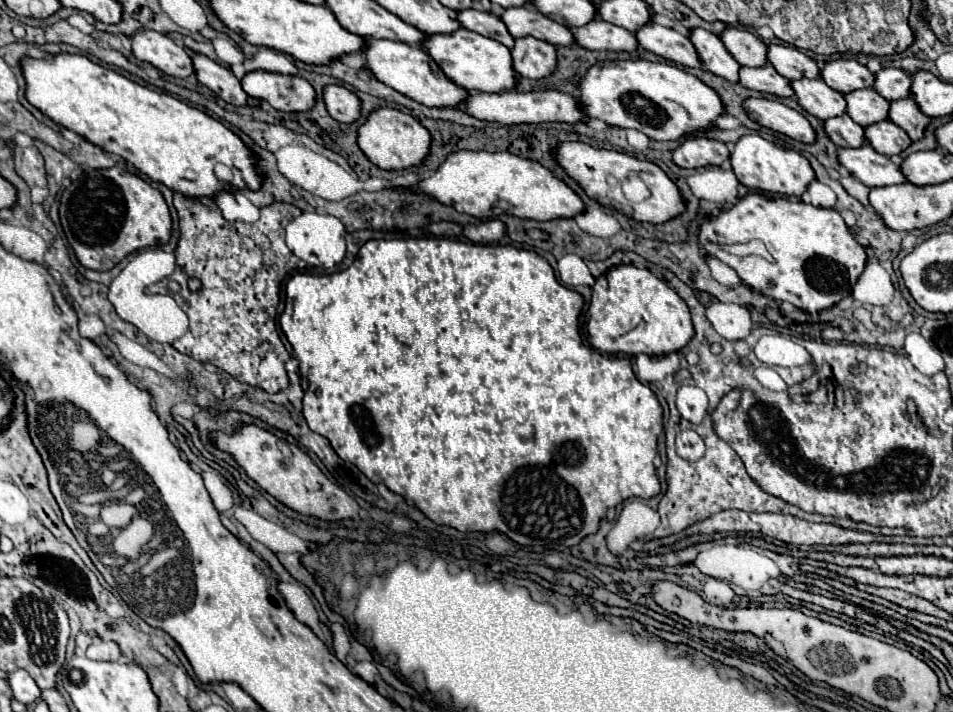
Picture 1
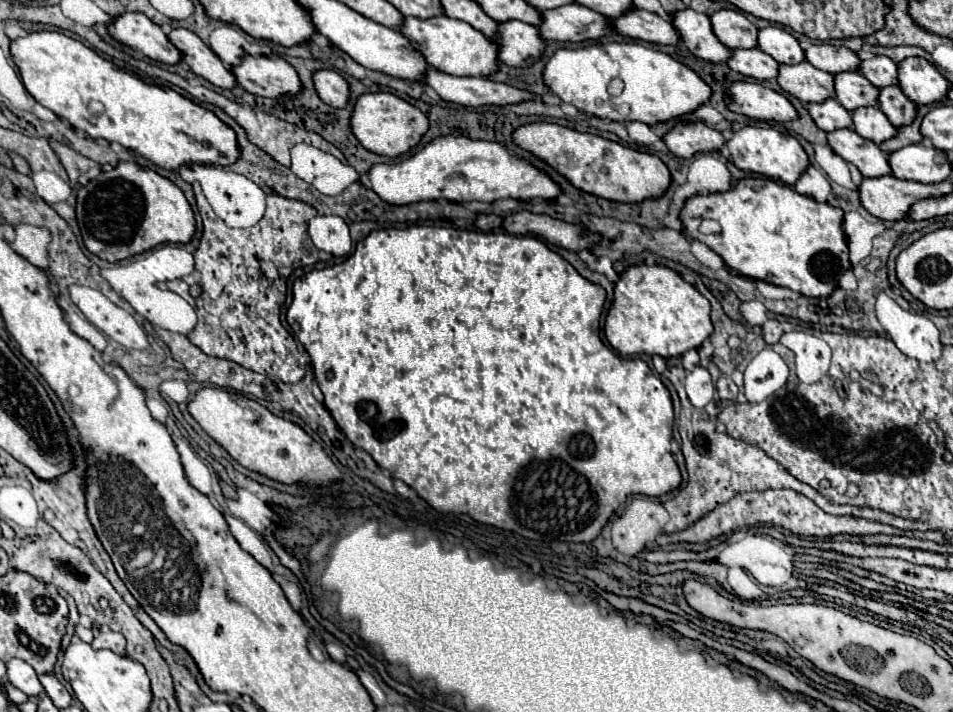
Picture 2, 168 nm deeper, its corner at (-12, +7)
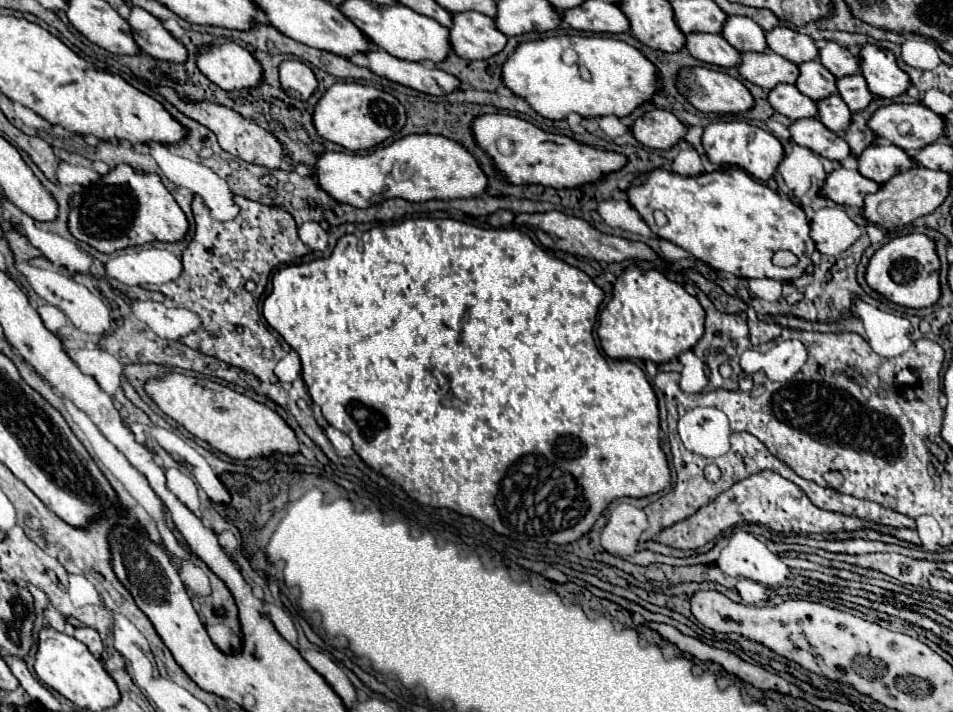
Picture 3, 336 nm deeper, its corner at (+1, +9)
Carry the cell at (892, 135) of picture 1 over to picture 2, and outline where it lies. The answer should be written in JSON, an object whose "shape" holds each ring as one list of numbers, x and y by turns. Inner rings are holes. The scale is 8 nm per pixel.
{"shape":[[878,107,856,109,852,115,854,115,854,131,874,141,876,145,898,135,898,127,894,127]]}

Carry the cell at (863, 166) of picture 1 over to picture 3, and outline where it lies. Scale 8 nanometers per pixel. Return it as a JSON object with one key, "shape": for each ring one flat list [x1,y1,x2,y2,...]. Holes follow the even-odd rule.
{"shape":[[797,119,787,129,791,133,793,143,807,147,821,157,827,157,831,161,841,161,851,155,847,143,827,127,821,127,817,119]]}

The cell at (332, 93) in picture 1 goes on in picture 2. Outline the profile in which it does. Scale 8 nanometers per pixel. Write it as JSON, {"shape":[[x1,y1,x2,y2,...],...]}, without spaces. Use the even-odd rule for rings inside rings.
{"shape":[[322,69,322,71,314,73,314,83,316,83,316,91,318,91,320,99,326,101,328,105,332,105,336,109,344,109,348,105,350,85,340,73,336,73,332,69]]}

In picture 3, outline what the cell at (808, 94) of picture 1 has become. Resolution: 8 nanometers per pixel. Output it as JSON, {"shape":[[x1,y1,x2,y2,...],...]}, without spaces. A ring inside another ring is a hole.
{"shape":[[743,51,739,55,741,63,737,69,741,77,761,89,775,87,777,83,793,83,793,79,797,79,797,65,773,51]]}

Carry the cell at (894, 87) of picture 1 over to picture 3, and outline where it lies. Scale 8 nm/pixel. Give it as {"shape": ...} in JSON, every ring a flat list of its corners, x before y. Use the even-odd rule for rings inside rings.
{"shape":[[827,41,821,49,819,49,819,63,829,69,835,77,837,75,855,75,861,73,857,71,857,57,853,55,851,49,839,47,833,41]]}

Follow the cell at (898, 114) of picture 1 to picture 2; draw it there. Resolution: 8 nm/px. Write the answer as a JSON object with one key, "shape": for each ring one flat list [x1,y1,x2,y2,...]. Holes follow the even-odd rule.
{"shape":[[898,85,880,89,880,109,896,127,906,127,916,119,916,103,910,101]]}

